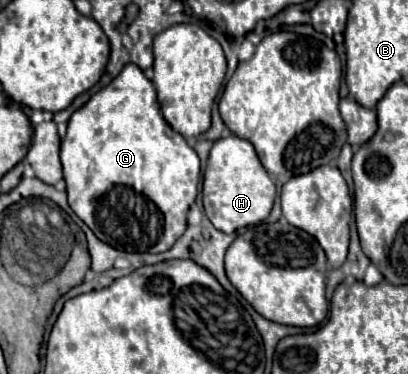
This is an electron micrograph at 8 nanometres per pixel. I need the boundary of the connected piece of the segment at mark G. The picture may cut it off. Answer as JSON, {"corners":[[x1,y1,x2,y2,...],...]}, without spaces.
{"corners":[[127,64,121,70,121,74,117,78,113,78,111,84,107,84,103,90,99,90,83,108,79,108,71,116,67,134,61,140,61,164,63,164,63,178,65,178,67,199,71,210,91,228,91,232,101,242,105,242,105,244,109,244,109,246,113,246,117,250,123,250,123,252,151,252,151,254,159,254,159,252,167,252,177,242,177,238,181,238,183,232,187,230,187,212,189,212,189,206,197,198,197,186,199,186,199,174,201,174,199,156,185,142,185,138,179,132,175,132,165,122,165,118,161,116,161,110,159,110,155,86,151,84,151,80,147,80,147,76,141,72,139,66]]}

